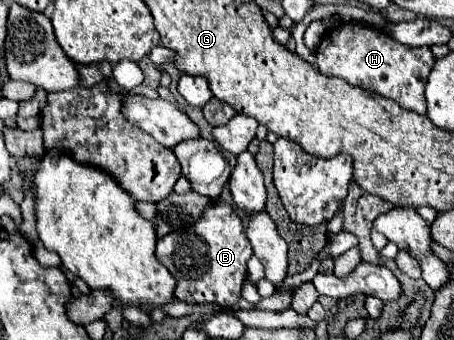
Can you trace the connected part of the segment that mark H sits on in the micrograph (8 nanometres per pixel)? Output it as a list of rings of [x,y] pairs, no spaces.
[[[341,23],[323,35],[323,41],[315,55],[321,73],[331,77],[341,77],[355,87],[397,101],[403,109],[425,115],[427,103],[423,91],[425,91],[427,75],[435,63],[431,49],[403,45],[399,41],[393,41],[387,33],[373,27],[365,27],[357,23]]]

